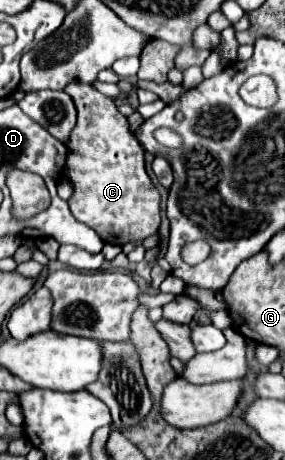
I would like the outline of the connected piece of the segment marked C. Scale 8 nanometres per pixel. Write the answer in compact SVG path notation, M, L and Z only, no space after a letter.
M73 82L65 86L65 92L73 98L77 106L77 124L69 138L69 154L67 154L67 178L73 184L73 196L69 198L69 208L73 216L93 228L103 242L107 244L127 244L131 240L145 240L151 234L157 234L161 224L161 196L153 186L149 174L145 172L143 148L137 138L129 132L127 118L117 110L113 98L101 94L91 84Z

